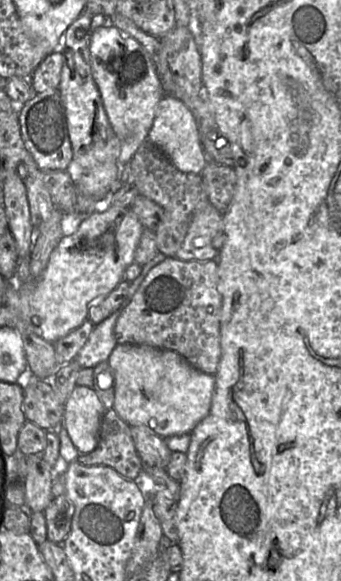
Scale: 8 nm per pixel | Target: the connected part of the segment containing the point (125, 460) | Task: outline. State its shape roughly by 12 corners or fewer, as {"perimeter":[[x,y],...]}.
{"perimeter":[[114,408],[104,413],[86,466],[111,467],[128,480],[143,471],[131,426]]}

